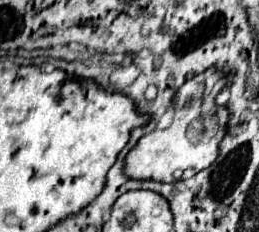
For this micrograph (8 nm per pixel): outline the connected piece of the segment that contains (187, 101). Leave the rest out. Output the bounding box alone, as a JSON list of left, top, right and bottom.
[125,67,233,181]

